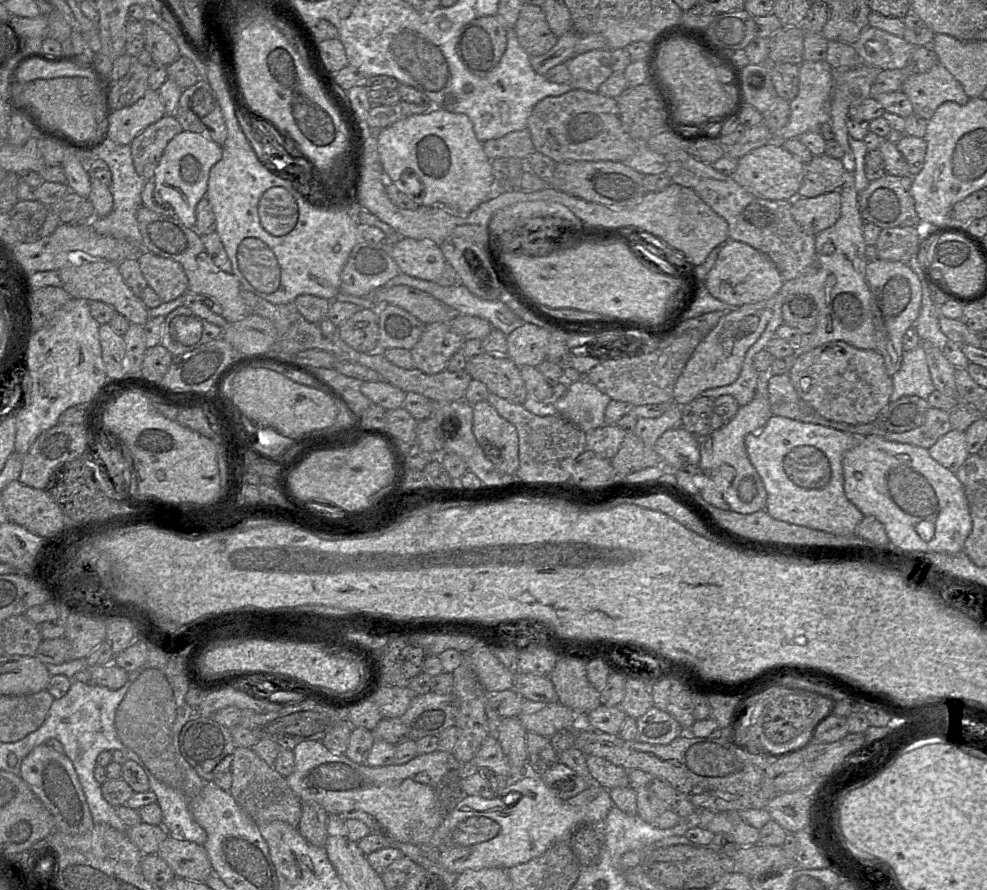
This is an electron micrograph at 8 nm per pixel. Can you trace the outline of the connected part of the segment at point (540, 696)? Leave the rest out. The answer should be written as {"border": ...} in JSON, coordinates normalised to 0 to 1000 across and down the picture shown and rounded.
{"border":[[[523,756],[520,774],[531,785],[551,790],[566,788],[556,760]]]}

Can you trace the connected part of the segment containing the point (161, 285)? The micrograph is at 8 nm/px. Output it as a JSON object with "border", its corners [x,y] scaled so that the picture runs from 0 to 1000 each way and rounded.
{"border":[[[143,282],[139,292],[150,321],[165,339],[177,337],[190,327],[188,308],[180,294],[152,282]]]}

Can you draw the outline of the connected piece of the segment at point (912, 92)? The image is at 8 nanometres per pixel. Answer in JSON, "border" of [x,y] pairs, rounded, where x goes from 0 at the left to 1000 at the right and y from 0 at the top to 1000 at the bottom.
{"border":[[[953,70],[937,82],[919,84],[913,101],[921,110],[925,127],[937,135],[941,135],[956,115],[978,118],[983,111],[973,92]]]}

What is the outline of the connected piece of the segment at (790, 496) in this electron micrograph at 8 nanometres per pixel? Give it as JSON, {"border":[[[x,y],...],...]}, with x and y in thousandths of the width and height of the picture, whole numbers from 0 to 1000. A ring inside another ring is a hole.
{"border":[[[782,466],[772,481],[758,488],[754,494],[758,515],[769,533],[777,553],[776,575],[784,583],[793,587],[846,601],[865,600],[866,593],[875,579],[856,556],[853,515],[870,493],[844,481]]]}

